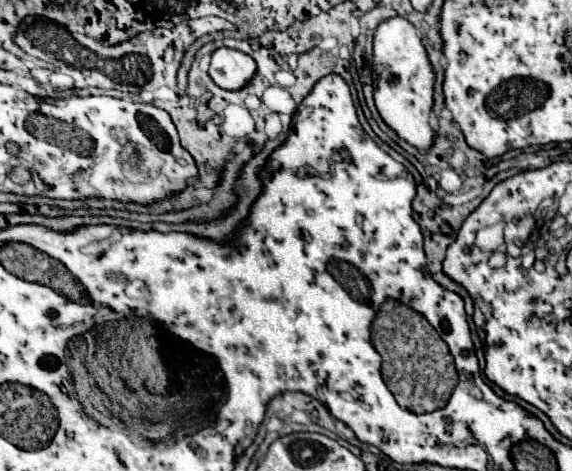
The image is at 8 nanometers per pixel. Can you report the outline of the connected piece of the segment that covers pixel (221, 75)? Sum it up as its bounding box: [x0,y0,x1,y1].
[209,47,257,91]

